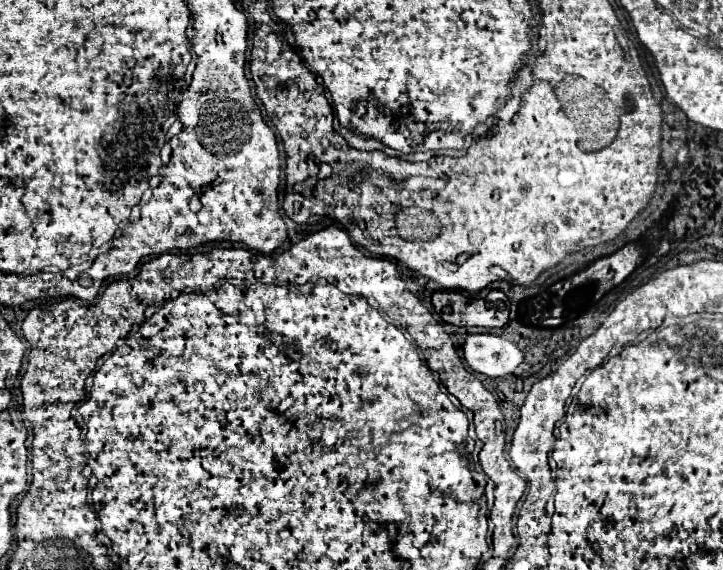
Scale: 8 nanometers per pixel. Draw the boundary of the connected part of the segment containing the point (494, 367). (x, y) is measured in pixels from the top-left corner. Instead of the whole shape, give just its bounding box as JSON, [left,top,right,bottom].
[463,334,523,378]

